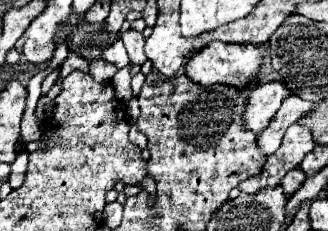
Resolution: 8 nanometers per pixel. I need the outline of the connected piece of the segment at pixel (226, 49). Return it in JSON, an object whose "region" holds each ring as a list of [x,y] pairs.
{"region":[[[212,42],[206,48],[194,52],[190,60],[184,66],[184,74],[196,82],[196,84],[228,84],[228,86],[244,86],[252,82],[258,76],[258,70],[262,66],[262,56],[264,48],[262,46],[252,46],[252,44],[226,44],[226,42]]]}

